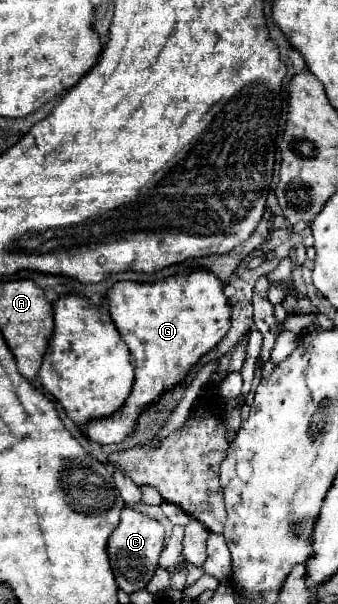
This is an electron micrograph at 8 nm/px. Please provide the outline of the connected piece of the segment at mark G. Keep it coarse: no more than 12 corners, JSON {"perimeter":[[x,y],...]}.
{"perimeter":[[212,272],[118,282],[110,314],[134,358],[126,404],[86,424],[122,442],[230,330]]}

